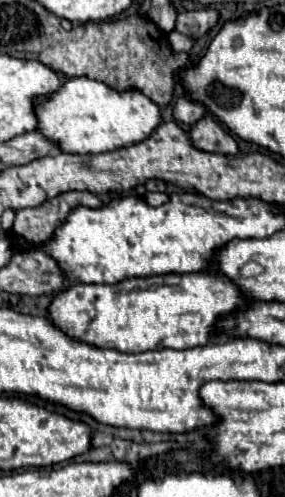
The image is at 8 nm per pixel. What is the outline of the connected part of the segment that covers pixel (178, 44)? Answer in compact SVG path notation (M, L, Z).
M169 32L167 40L175 52L189 52L193 46L193 40L185 34L179 34L179 32Z

